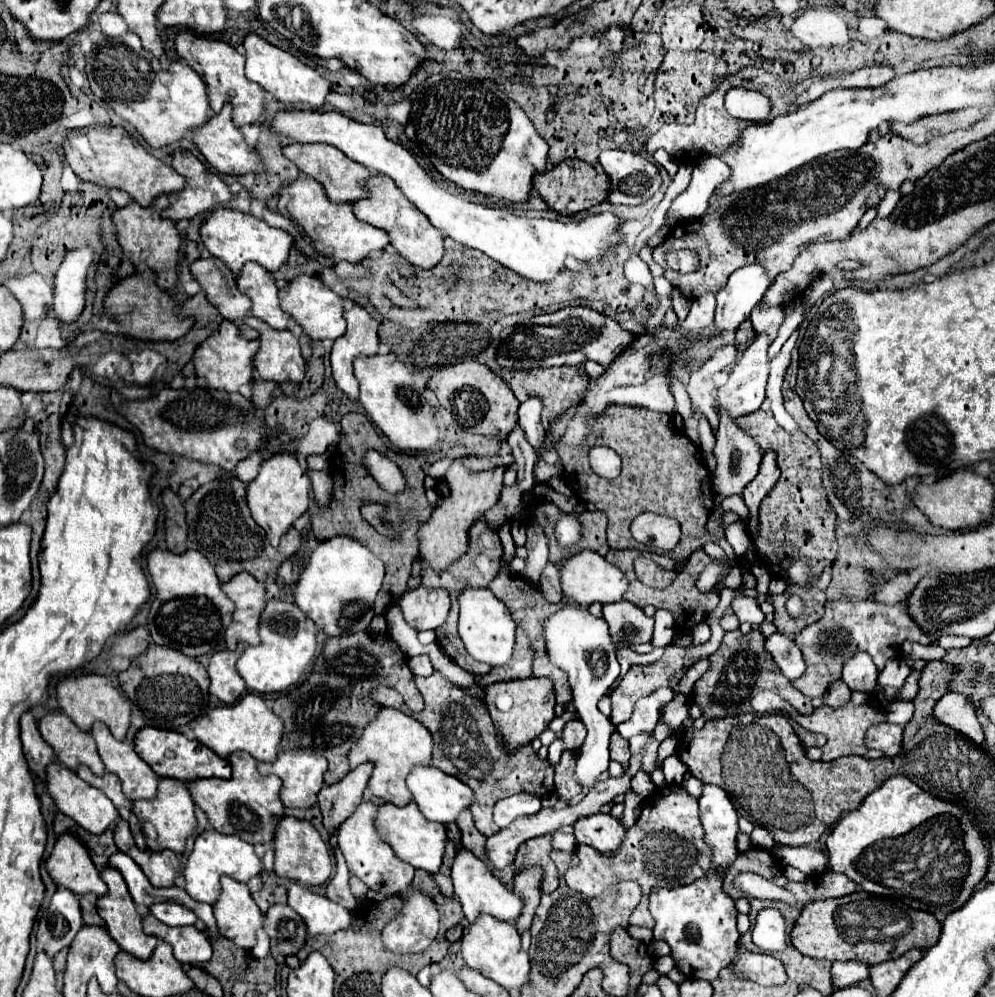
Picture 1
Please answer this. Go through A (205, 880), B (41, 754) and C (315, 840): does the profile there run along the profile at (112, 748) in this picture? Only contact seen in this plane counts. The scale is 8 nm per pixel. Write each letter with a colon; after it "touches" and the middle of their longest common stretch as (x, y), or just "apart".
A: apart
B: apart
C: apart

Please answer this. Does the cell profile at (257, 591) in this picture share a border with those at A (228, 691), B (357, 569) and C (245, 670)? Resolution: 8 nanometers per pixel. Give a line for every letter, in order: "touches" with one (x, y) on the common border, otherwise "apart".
A: touches (236, 646)
B: apart
C: touches (258, 627)

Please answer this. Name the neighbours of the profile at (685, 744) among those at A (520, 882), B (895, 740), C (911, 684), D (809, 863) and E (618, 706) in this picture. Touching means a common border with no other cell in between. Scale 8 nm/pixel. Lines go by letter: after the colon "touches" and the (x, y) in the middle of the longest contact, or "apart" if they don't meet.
A: apart
B: touches (901, 744)
C: touches (918, 686)
D: touches (797, 846)
E: apart

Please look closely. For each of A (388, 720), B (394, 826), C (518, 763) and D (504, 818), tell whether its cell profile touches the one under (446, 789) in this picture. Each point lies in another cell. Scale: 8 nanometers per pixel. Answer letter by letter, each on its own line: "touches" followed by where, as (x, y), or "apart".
A: touches (409, 774)
B: touches (425, 816)
C: touches (458, 779)
D: apart

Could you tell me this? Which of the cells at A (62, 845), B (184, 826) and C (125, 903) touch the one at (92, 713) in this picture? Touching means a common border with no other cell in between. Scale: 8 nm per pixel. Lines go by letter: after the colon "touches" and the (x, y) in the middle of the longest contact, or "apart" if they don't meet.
A: apart
B: apart
C: apart

